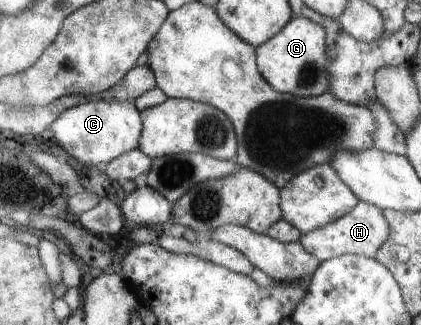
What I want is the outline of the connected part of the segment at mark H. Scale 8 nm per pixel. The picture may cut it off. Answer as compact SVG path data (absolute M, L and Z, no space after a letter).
M359 201L353 207L353 211L325 226L306 232L298 242L320 263L347 253L374 258L378 248L381 247L382 243L385 243L388 236L389 222L386 221L382 210L368 202Z

